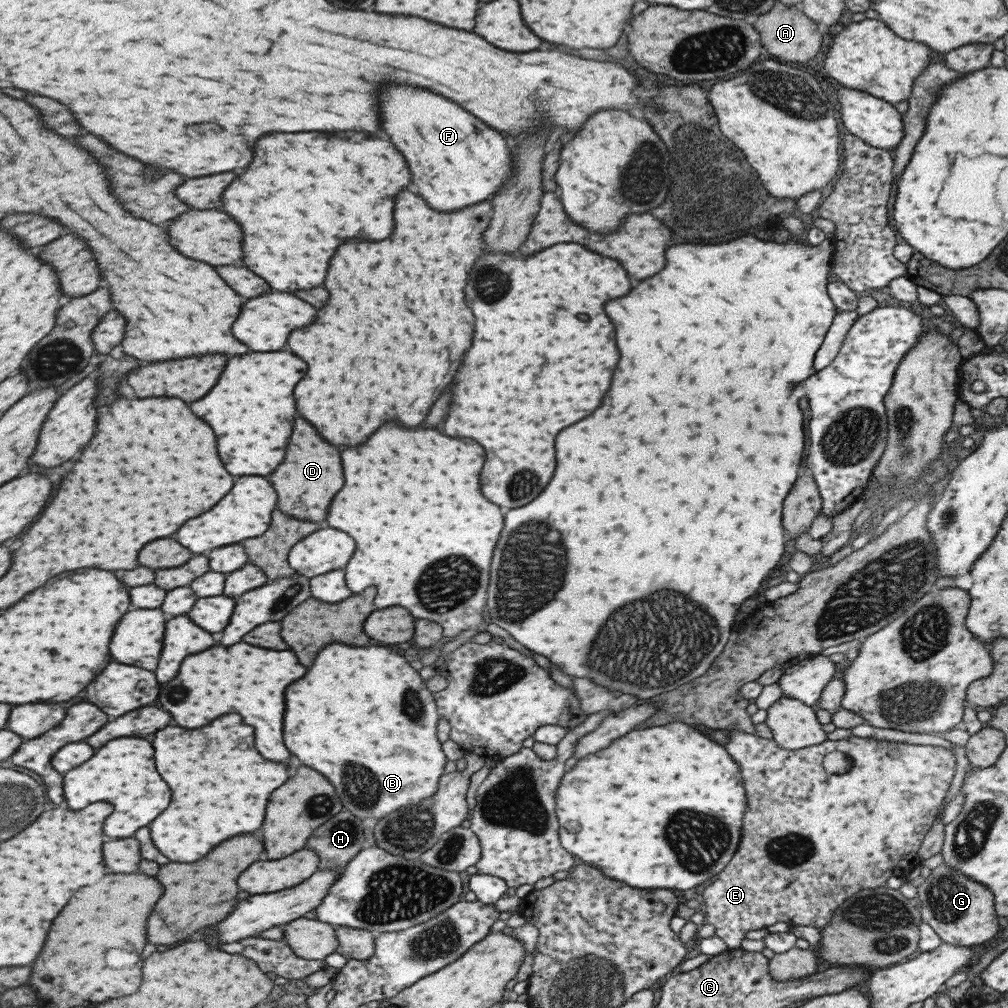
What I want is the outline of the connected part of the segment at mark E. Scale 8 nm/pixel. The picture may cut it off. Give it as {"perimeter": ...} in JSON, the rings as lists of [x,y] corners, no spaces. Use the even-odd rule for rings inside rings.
{"perimeter":[[[728,730],[728,754],[740,764],[744,786],[746,786],[746,796],[748,796],[748,810],[744,814],[744,832],[742,832],[742,842],[740,842],[736,854],[728,862],[727,868],[716,876],[712,884],[706,886],[702,891],[704,905],[703,912],[705,923],[712,924],[715,928],[715,935],[724,940],[730,949],[740,949],[740,942],[745,940],[746,933],[750,930],[760,930],[767,928],[778,922],[786,922],[792,926],[814,926],[822,929],[828,925],[834,916],[834,910],[840,906],[847,898],[868,888],[880,888],[886,885],[886,881],[892,876],[906,878],[917,865],[921,865],[920,858],[917,857],[920,844],[926,832],[932,828],[936,822],[938,814],[942,812],[942,804],[948,794],[948,789],[952,784],[952,779],[956,770],[956,758],[953,753],[943,747],[912,745],[896,743],[886,740],[875,740],[872,738],[858,738],[852,736],[845,740],[826,740],[821,744],[816,744],[801,750],[785,750],[776,745],[774,740],[759,738],[754,734],[746,734],[742,730]],[[831,752],[842,752],[850,760],[854,760],[854,766],[846,774],[828,774],[824,770],[824,757]]]}

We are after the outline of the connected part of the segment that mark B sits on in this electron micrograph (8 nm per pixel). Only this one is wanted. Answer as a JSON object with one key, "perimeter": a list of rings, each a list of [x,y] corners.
{"perimeter":[[[328,644],[328,648],[324,648],[318,658],[314,660],[314,664],[310,666],[310,670],[306,672],[306,676],[288,686],[286,692],[286,726],[284,726],[284,742],[288,746],[288,750],[306,766],[318,770],[320,774],[324,774],[332,786],[336,788],[336,792],[342,792],[342,807],[350,812],[356,818],[366,820],[366,818],[384,818],[384,816],[392,815],[399,809],[414,805],[420,805],[425,799],[430,799],[436,795],[438,790],[438,781],[444,775],[444,769],[448,762],[442,744],[438,740],[438,721],[441,718],[437,712],[435,696],[431,690],[426,688],[426,684],[422,682],[422,678],[418,676],[418,671],[412,668],[400,654],[382,648],[382,646],[366,646],[366,648],[350,648],[344,644]]]}

